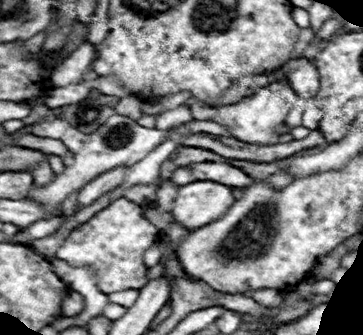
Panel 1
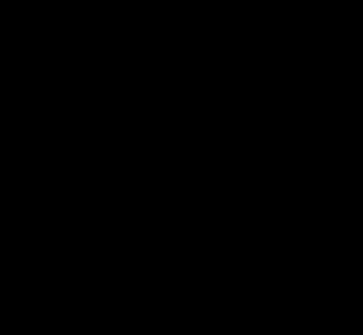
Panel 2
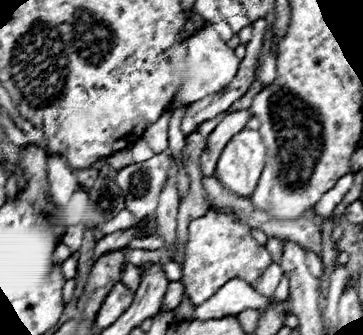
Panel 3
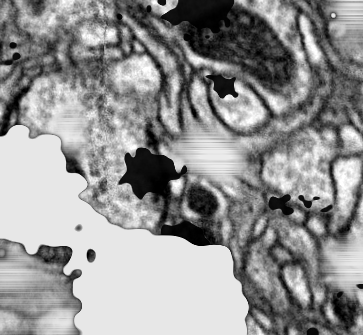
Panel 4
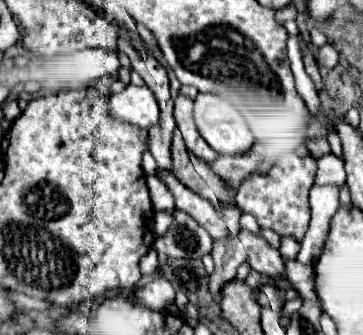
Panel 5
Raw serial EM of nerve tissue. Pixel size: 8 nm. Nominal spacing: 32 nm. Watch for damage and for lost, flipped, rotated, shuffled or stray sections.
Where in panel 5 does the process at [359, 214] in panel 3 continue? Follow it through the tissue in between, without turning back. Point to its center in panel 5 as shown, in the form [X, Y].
[327, 56]

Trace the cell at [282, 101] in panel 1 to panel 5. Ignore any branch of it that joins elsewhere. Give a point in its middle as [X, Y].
[136, 107]

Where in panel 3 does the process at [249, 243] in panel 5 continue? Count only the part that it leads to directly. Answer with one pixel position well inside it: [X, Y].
[147, 301]

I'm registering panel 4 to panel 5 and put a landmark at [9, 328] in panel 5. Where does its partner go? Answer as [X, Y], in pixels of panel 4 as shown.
[32, 304]

